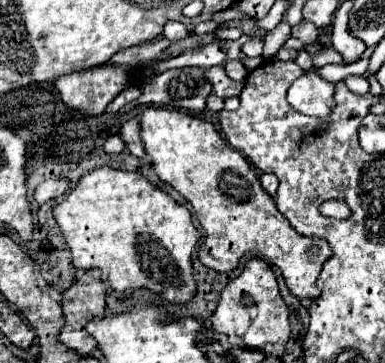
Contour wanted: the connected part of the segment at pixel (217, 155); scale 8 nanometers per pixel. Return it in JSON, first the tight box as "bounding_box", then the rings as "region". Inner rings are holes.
{"bounding_box":[140,107,332,297],"region":[[[144,107],[140,115],[140,139],[144,145],[144,151],[148,159],[152,161],[152,169],[158,173],[158,177],[164,183],[170,183],[194,209],[194,215],[198,223],[204,229],[204,245],[200,245],[198,259],[220,273],[228,273],[238,267],[242,257],[260,257],[268,265],[274,265],[282,271],[282,277],[286,281],[286,287],[296,295],[296,297],[318,297],[320,289],[316,287],[316,279],[320,275],[320,269],[324,261],[332,255],[328,241],[326,239],[312,239],[296,233],[278,213],[274,199],[262,189],[252,165],[244,159],[242,153],[236,149],[230,149],[226,141],[220,137],[220,133],[214,129],[212,123],[182,113],[178,109],[164,109],[164,107]]]}

